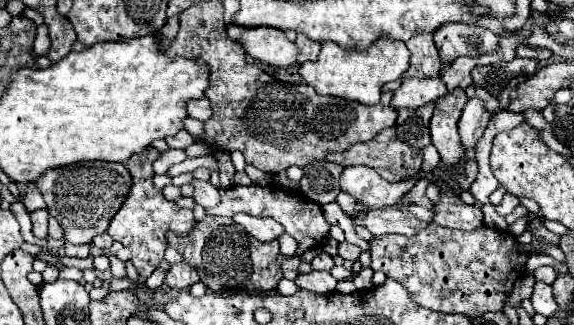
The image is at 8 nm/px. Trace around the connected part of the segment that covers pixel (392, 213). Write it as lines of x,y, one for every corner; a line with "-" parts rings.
411,205
411,207
389,207
369,209
363,217
365,227
375,235
415,235
433,221
433,209

